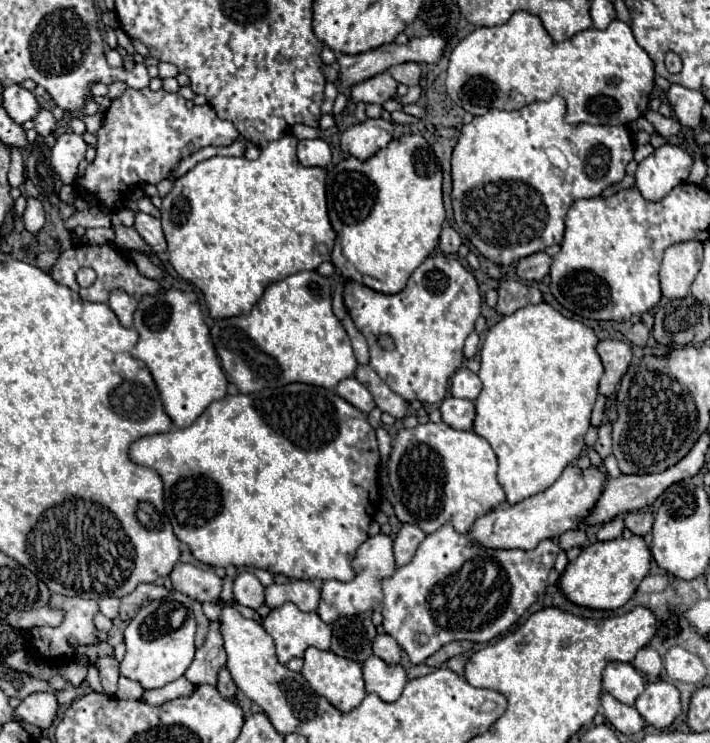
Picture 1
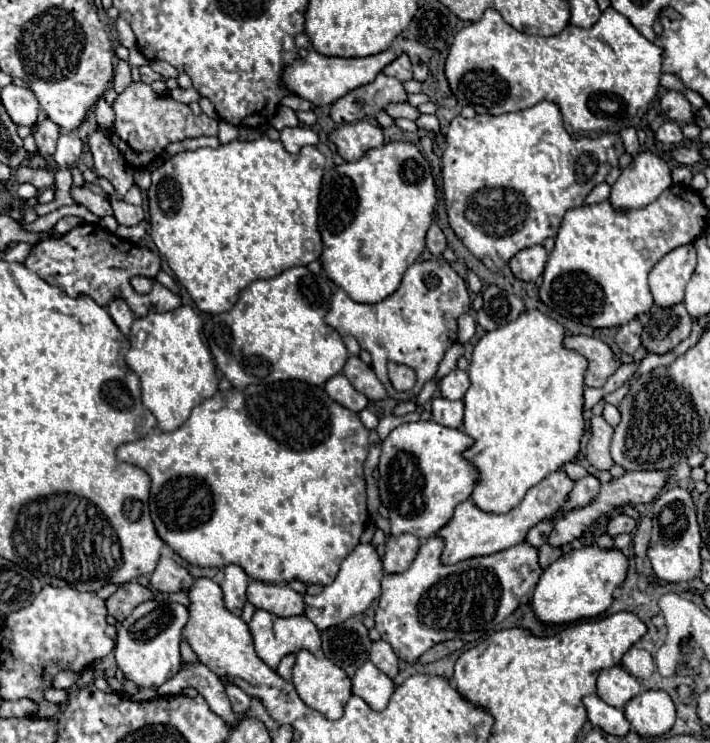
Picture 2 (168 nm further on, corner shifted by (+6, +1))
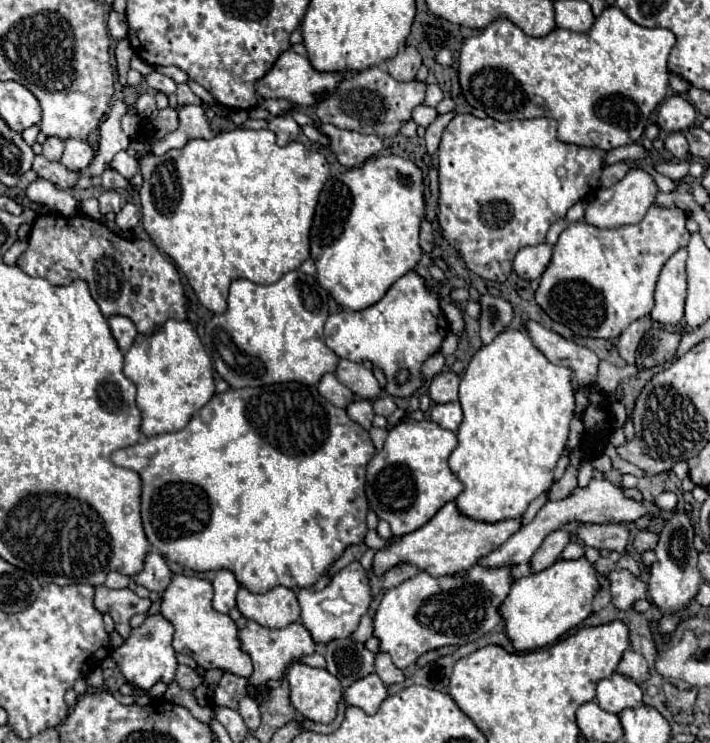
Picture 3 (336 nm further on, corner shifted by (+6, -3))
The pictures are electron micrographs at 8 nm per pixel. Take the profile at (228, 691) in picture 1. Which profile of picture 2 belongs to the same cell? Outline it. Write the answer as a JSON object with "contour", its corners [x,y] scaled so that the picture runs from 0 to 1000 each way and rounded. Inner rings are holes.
{"contour":[[[323,921],[323,923],[320,923],[320,937],[323,937],[323,942],[325,942],[325,948],[328,948],[328,956],[331,956],[334,961],[345,961],[345,958],[351,956],[354,939],[351,939],[351,934],[345,934],[337,923]]]}

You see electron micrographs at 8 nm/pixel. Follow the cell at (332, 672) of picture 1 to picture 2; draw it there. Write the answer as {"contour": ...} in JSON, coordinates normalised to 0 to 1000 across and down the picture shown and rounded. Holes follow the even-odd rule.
{"contour":[[[432,875],[418,878],[418,891],[413,896],[413,923],[421,939],[441,956],[452,958],[463,969],[477,969],[483,964],[486,948],[494,939],[494,913],[461,886],[446,886]]]}

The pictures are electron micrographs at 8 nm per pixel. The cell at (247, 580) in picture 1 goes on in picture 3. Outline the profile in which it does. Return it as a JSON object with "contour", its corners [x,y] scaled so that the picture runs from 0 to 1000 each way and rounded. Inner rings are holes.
{"contour":[[[308,767],[300,781],[300,791],[303,791],[300,818],[306,824],[320,826],[325,818],[331,818],[331,802],[337,794],[337,783],[325,767]]]}

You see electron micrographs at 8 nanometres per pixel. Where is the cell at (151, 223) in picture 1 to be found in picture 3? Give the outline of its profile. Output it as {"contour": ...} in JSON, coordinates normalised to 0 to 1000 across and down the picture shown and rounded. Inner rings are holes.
{"contour":[[[179,272],[179,275],[173,277],[173,283],[165,288],[165,293],[162,293],[159,299],[151,299],[151,304],[154,304],[159,312],[170,312],[170,310],[190,307],[196,299],[199,299],[199,285],[196,285],[196,280],[193,280],[187,272]]]}

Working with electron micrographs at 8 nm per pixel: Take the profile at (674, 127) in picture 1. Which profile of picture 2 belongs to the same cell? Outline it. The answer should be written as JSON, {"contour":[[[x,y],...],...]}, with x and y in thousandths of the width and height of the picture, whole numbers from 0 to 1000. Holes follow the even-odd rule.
{"contour":[[[939,162],[939,164],[934,164],[934,170],[925,175],[925,188],[928,191],[934,191],[937,197],[945,197],[945,194],[959,194],[962,191],[962,178],[959,178],[959,172],[956,172],[956,167],[951,167],[951,164],[945,164],[945,162]]]}

